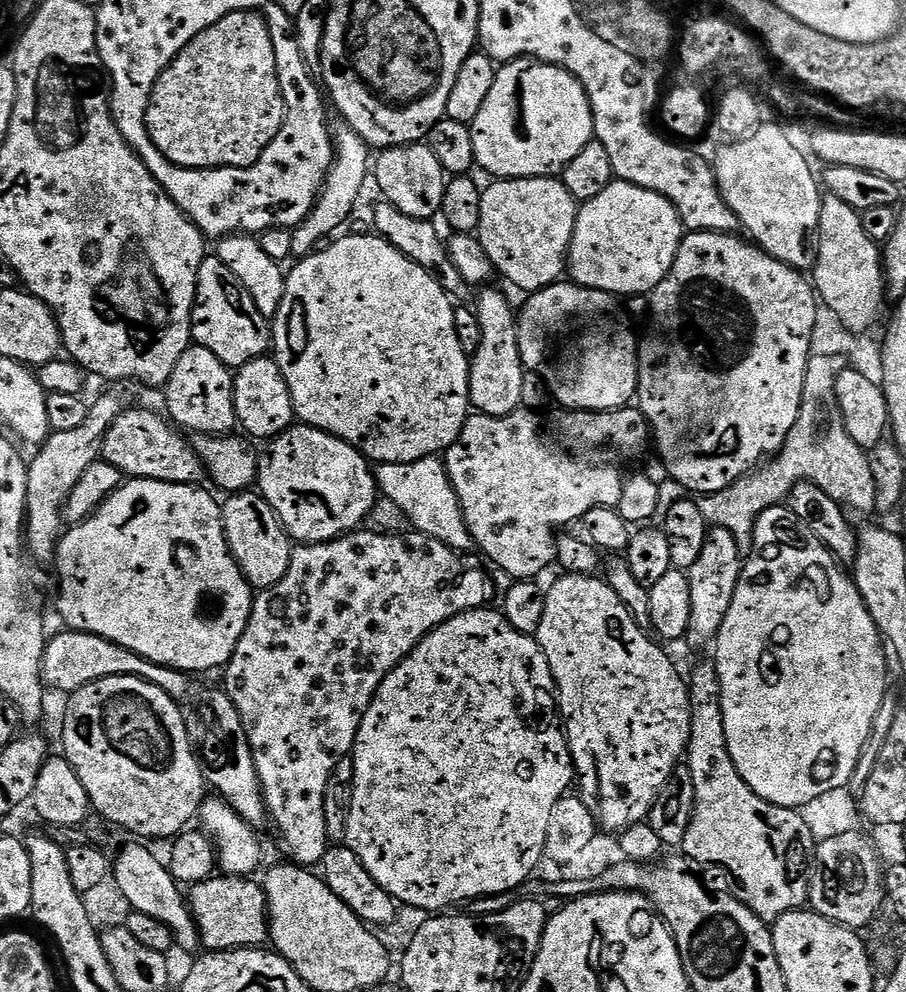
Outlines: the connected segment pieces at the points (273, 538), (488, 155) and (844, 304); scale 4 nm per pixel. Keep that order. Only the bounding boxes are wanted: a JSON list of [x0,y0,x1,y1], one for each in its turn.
[[222,490,294,590],[470,58,594,180],[814,194,886,333]]

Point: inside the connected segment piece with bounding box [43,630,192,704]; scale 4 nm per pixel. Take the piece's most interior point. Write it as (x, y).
(71, 660)

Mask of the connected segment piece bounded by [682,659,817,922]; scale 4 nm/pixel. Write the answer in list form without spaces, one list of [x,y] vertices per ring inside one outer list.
[[[711,659],[704,660],[689,675],[686,680],[688,686],[688,697],[690,698],[690,738],[688,739],[688,750],[686,753],[686,768],[688,764],[687,779],[694,782],[694,806],[692,807],[692,817],[688,823],[686,830],[686,838],[682,845],[683,855],[690,860],[695,860],[701,869],[717,872],[718,875],[724,876],[727,887],[730,889],[732,897],[738,902],[742,902],[749,910],[760,920],[765,922],[774,922],[782,914],[794,912],[803,909],[808,904],[808,882],[810,879],[810,869],[814,864],[814,853],[816,851],[816,841],[812,839],[810,827],[804,821],[803,815],[797,809],[783,808],[777,804],[771,804],[762,799],[758,794],[754,794],[754,790],[750,790],[750,786],[746,786],[746,782],[742,778],[742,774],[738,774],[738,766],[734,766],[734,758],[730,758],[730,750],[726,746],[726,726],[722,722],[722,686],[718,682],[718,670],[715,663]]]

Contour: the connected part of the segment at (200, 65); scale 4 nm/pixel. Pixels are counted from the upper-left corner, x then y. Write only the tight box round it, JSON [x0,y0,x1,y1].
[147,11,286,169]

